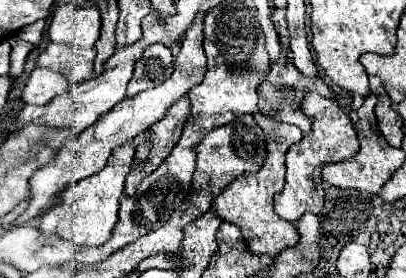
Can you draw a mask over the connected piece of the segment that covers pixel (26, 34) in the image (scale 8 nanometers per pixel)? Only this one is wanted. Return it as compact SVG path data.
M38 20L19 30L19 32L17 32L17 36L22 40L27 40L27 42L31 42L31 44L37 46L42 41L43 28L45 28L45 25L45 20Z

